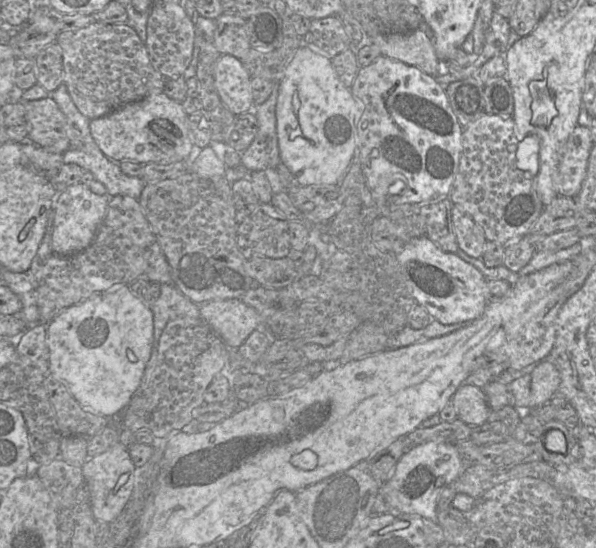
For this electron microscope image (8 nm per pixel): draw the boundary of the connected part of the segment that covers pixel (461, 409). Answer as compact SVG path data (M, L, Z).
M462 384L451 400L458 419L467 425L477 426L487 422L490 408L481 388L471 384Z

